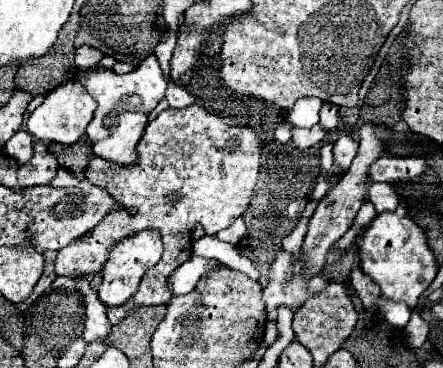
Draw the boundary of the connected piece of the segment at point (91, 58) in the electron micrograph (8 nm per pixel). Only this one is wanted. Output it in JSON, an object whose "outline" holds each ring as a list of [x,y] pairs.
{"outline":[[[83,45],[75,51],[75,65],[79,69],[89,69],[89,67],[95,67],[99,65],[99,61],[105,57],[103,51],[95,49],[95,47],[89,47],[89,45]]]}

